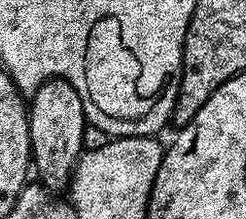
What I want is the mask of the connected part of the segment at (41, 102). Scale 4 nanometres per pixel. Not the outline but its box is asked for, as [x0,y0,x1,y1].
[29,79,89,193]

